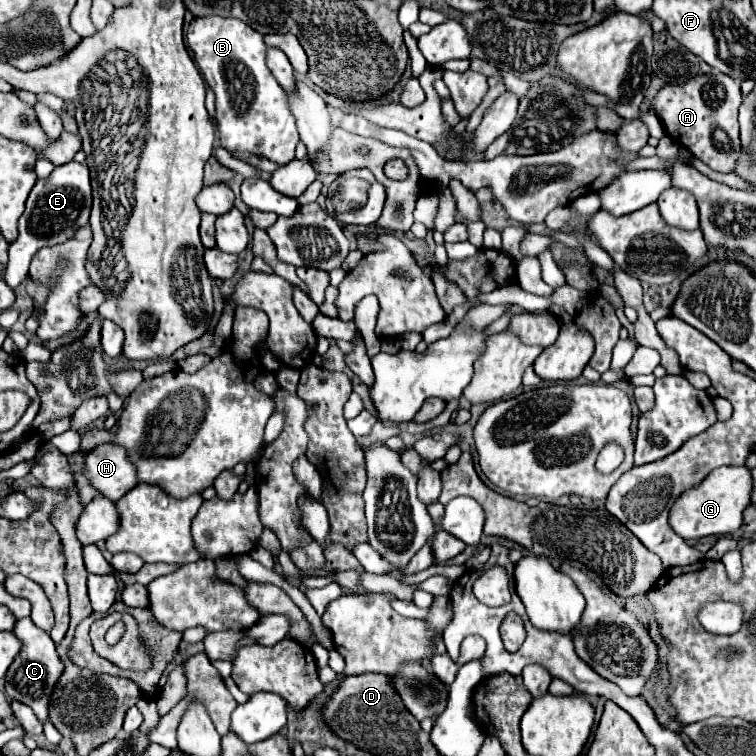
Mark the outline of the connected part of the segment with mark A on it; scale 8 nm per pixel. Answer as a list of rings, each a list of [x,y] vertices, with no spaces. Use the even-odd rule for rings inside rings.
[[[712,72],[712,74],[700,74],[694,76],[686,86],[664,86],[650,112],[654,112],[662,124],[668,130],[668,136],[676,140],[680,146],[688,148],[694,158],[700,158],[704,164],[708,164],[712,170],[718,172],[732,172],[734,162],[738,160],[740,154],[740,142],[738,142],[738,108],[742,104],[742,94],[740,94],[740,82],[722,74],[722,72]],[[716,130],[726,132],[726,138],[716,140],[714,132]]]

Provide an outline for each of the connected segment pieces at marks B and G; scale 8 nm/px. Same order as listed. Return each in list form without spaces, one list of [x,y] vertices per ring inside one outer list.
[[[206,16],[194,18],[186,32],[188,46],[192,50],[194,61],[199,67],[206,84],[216,94],[216,118],[218,118],[218,138],[222,148],[226,150],[248,150],[256,156],[264,156],[278,166],[294,160],[294,148],[300,140],[294,116],[286,106],[286,94],[276,78],[266,68],[266,44],[264,36],[254,28],[246,26],[246,22],[238,18],[220,18],[220,16]]]
[[[722,466],[712,470],[700,484],[682,492],[670,508],[670,528],[686,538],[696,540],[704,536],[732,534],[742,526],[742,512],[750,504],[750,470],[746,466]]]

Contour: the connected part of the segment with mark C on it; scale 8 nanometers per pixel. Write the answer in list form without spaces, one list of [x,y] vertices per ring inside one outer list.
[[[30,618],[18,620],[12,632],[22,642],[22,648],[4,676],[4,680],[6,680],[4,692],[6,692],[6,696],[20,696],[20,702],[30,706],[34,710],[36,718],[40,722],[44,722],[48,718],[48,702],[50,702],[54,682],[58,682],[58,674],[62,674],[62,662],[58,658],[52,638],[44,630],[36,628]]]

